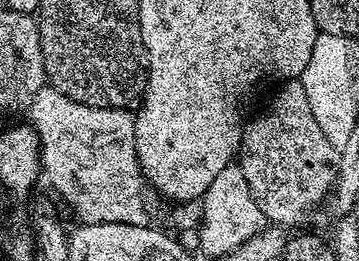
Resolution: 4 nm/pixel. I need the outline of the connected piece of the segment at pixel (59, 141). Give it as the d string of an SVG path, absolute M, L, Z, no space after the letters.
M49 85L42 87L34 96L28 110L29 122L36 130L41 147L41 168L53 189L72 207L83 224L126 223L144 225L149 222L144 209L127 209L126 197L120 189L110 189L110 179L120 173L116 168L122 161L122 144L133 140L135 123L133 112L120 108L96 108L76 103Z

